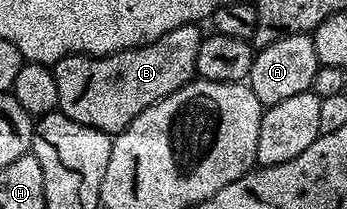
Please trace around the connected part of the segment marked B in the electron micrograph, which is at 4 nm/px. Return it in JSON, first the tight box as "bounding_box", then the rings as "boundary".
{"bounding_box":[51,24,201,134],"boundary":[[[194,24],[178,26],[153,44],[116,52],[112,56],[67,56],[51,65],[58,82],[58,109],[82,126],[119,134],[152,104],[192,83],[196,76],[201,29]]]}

